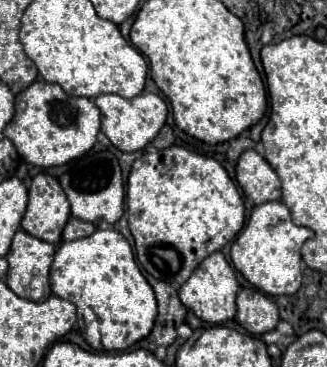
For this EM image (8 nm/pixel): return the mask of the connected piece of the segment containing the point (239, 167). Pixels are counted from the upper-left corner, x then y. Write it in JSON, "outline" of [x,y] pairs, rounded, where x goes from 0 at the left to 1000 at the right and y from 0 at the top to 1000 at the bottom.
{"outline":[[[749,409],[719,458],[719,488],[761,545],[804,556],[859,545],[859,496],[823,441],[780,409]]]}

